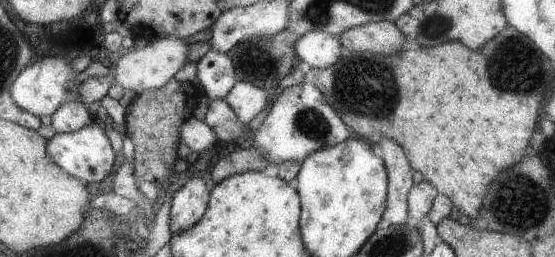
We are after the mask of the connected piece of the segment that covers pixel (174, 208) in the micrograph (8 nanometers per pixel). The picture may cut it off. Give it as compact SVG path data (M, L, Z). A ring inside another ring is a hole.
M201 174L186 181L173 196L170 209L170 230L184 233L192 229L208 210L209 194Z

